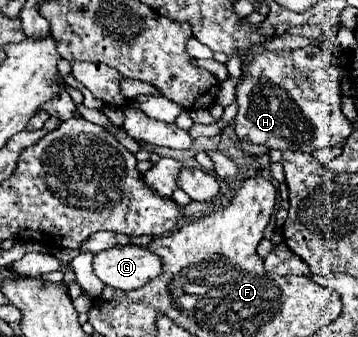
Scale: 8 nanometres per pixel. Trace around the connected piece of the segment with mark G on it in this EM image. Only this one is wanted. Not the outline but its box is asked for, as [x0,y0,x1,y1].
[92,246,162,290]

